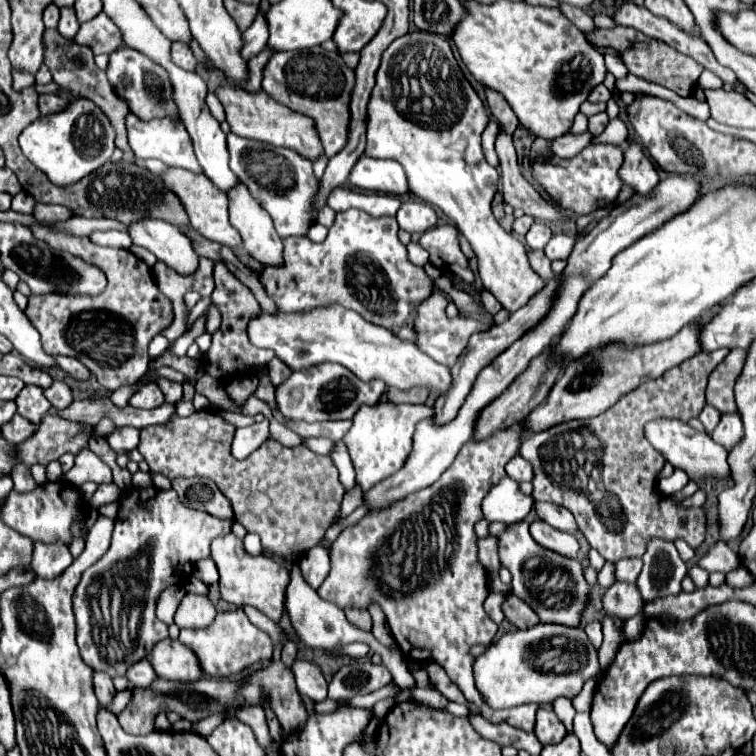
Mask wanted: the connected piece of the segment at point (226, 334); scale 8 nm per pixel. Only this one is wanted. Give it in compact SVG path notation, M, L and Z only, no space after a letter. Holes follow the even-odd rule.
M217 261L215 263L215 291L211 295L211 301L219 307L221 311L221 329L213 335L213 347L205 353L205 367L209 367L209 363L219 363L219 355L245 355L247 357L247 365L249 367L255 367L255 365L267 365L275 355L273 351L267 351L267 349L257 349L249 343L247 339L247 323L249 319L259 311L259 305L253 297L253 293L225 267L225 263ZM229 291L233 291L233 297L229 297Z

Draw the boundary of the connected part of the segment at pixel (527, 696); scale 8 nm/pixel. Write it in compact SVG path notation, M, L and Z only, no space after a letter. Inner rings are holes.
M539 623L525 631L517 629L505 633L487 653L477 657L473 669L477 689L485 695L487 703L493 709L507 709L525 703L545 705L557 697L573 699L583 689L585 681L599 671L599 659L597 649L581 627ZM553 637L557 637L555 649L551 647Z

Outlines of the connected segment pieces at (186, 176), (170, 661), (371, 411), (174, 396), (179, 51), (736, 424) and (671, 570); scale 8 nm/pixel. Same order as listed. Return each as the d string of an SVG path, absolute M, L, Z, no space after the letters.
M175 167L165 171L161 177L165 179L165 183L169 183L169 189L177 193L181 203L185 203L191 227L199 235L203 235L209 241L217 241L221 245L227 245L231 249L241 247L243 239L237 233L237 229L229 223L229 217L227 217L227 195L221 189L217 189L213 185L213 181L209 181L205 175L197 175L197 173L191 173L185 169L175 169Z
M167 637L157 643L157 647L151 651L149 661L157 675L169 681L189 683L203 677L203 669L195 651L177 639Z
M379 401L373 407L361 407L357 415L353 417L353 427L343 437L349 455L353 459L355 471L357 471L357 483L363 491L373 487L373 483L379 483L381 479L397 473L401 465L405 463L409 451L411 451L411 437L419 421L433 415L433 407L429 405L413 405L413 403L391 403L391 401Z
M159 379L157 383L159 383L159 387L161 387L161 391L163 391L165 399L167 399L167 403L177 403L181 399L181 395L183 395L181 383L175 383L175 381L169 381L169 379Z
M173 43L171 45L171 61L185 71L195 71L197 69L197 61L195 61L191 49L185 47L183 43Z
M723 413L719 425L711 433L713 441L721 443L725 449L733 449L733 445L739 443L741 435L743 435L743 425L739 413Z
M653 539L653 543L649 543L649 551L643 555L643 571L637 579L637 589L645 603L651 603L659 597L679 595L685 575L687 567L675 545Z

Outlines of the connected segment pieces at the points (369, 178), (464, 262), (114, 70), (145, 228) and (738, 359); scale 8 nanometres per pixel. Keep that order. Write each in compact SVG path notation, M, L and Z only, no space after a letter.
M361 157L349 175L349 183L387 195L409 193L407 175L399 163L393 163L393 159Z
M439 225L429 231L425 231L419 239L421 247L429 251L431 263L435 267L441 267L441 271L449 271L459 275L463 281L473 281L473 269L469 265L469 259L463 255L459 241L457 241L457 229L455 225Z
M121 47L121 49L113 51L109 55L107 77L109 77L109 83L115 89L115 93L127 101L131 113L137 115L139 119L143 119L143 121L163 119L163 117L171 117L175 121L179 119L177 103L173 101L173 83L169 79L169 73L159 63L155 63L153 59L143 55L141 51L135 51L131 47Z
M143 219L133 223L129 225L129 235L135 245L149 249L179 275L193 275L199 267L199 255L191 241L177 227L163 223L161 219Z
M731 349L727 357L711 371L709 385L707 385L707 401L723 411L737 411L735 399L733 399L733 385L737 381L737 375L741 373L741 367L745 363L745 349Z

